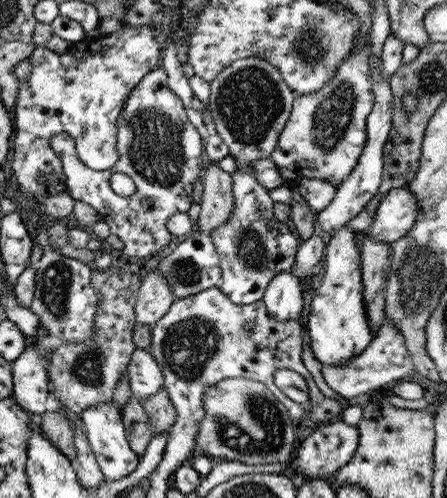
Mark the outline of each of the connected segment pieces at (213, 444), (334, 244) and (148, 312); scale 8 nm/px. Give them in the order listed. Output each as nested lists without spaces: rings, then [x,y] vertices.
[[[227,378],[205,394],[205,418],[195,446],[216,461],[248,465],[288,463],[294,448],[294,426],[287,408],[264,384],[248,378]]]
[[[347,224],[341,226],[330,237],[327,237],[325,259],[319,272],[323,278],[321,281],[322,285],[320,284],[320,287],[315,290],[308,314],[305,318],[311,351],[314,353],[316,360],[319,363],[324,363],[324,365],[340,367],[346,365],[346,363],[350,363],[350,360],[358,358],[358,355],[362,355],[365,352],[374,337],[369,327],[369,319],[366,318],[360,248],[357,248],[354,239],[355,232]]]
[[[150,271],[143,279],[135,302],[138,322],[150,327],[164,316],[175,301],[174,293],[160,271]]]

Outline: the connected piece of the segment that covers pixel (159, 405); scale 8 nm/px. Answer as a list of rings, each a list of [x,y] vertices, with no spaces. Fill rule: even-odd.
[[[164,388],[156,392],[156,394],[148,396],[143,402],[143,409],[147,414],[154,435],[169,432],[176,422],[177,412],[172,402],[170,402],[168,392]]]

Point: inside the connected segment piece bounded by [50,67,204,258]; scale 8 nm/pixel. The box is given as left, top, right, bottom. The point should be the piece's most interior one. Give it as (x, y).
(159, 148)

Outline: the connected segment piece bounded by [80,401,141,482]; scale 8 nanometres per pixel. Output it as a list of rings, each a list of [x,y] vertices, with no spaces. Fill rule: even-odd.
[[[110,401],[108,404],[98,404],[80,413],[80,418],[84,421],[84,429],[86,429],[86,439],[105,476],[105,482],[116,482],[129,476],[135,472],[136,466],[141,464],[140,456],[132,450],[126,439],[122,411],[123,409],[116,408],[116,404]]]

